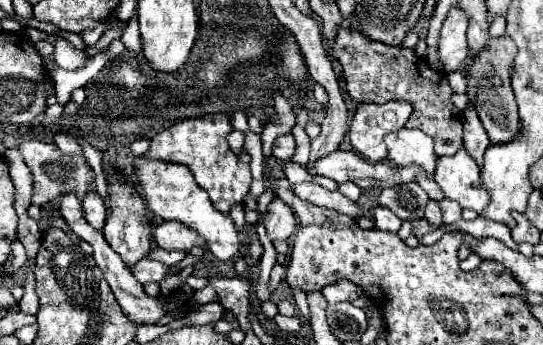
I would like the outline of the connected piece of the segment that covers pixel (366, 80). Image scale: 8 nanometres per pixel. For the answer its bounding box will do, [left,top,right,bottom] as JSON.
[332,29,463,156]

